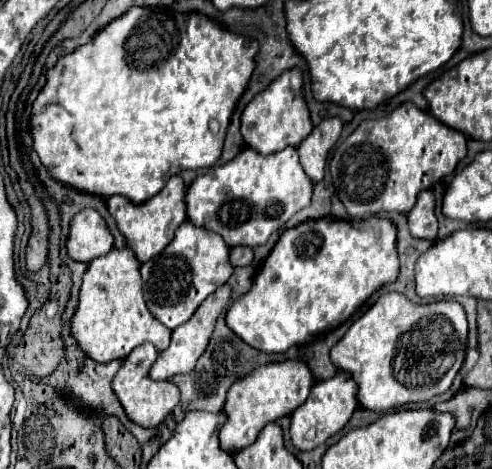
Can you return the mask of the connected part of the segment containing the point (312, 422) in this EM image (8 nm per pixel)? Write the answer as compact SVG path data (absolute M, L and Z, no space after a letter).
M338 371L332 379L316 381L310 391L310 397L290 415L292 445L300 451L310 451L310 449L322 445L330 435L338 433L350 421L356 407L358 407L356 381L350 377L350 373Z

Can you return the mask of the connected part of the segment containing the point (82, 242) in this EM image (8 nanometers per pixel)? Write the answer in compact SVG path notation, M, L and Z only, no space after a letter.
M84 209L70 221L70 233L66 241L66 253L70 259L90 263L106 255L114 245L106 223L94 209Z

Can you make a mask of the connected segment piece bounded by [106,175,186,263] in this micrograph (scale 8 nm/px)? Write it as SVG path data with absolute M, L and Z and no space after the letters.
M174 175L166 183L166 187L158 195L148 199L144 205L134 205L126 197L120 197L120 195L112 195L106 201L110 215L116 219L116 225L120 229L120 233L124 235L128 247L134 251L134 255L140 263L146 263L150 257L158 255L172 241L176 227L186 221L184 193L186 193L186 187L184 187L182 177Z

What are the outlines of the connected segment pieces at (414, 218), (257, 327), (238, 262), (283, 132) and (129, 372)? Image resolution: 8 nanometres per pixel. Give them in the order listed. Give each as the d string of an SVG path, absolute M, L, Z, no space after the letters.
M430 189L418 193L414 209L408 213L410 235L416 239L434 241L438 235L438 221L434 215L434 193Z
M310 219L280 235L250 291L240 295L226 311L226 325L258 351L284 353L322 329L342 325L376 289L396 277L396 227L390 219Z
M234 247L230 249L230 261L234 267L244 267L244 265L250 265L252 263L252 249L246 249L246 247Z
M298 69L282 73L268 89L258 93L242 113L240 133L244 137L244 143L264 155L282 151L290 145L298 147L308 137L310 131L312 131L312 121L302 95L302 75Z
M150 343L138 345L138 349L134 349L134 353L130 353L126 361L122 361L122 367L118 369L112 381L112 389L120 399L122 407L126 409L126 415L142 427L158 427L180 401L180 391L172 381L152 381L148 377L148 369L152 367L156 357L158 357L158 351L154 349L154 345Z

